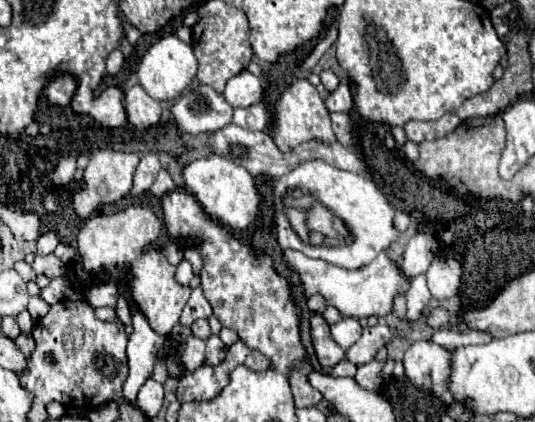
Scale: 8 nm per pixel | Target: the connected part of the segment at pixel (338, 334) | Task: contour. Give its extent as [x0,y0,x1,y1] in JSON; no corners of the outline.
[331,318,361,350]

